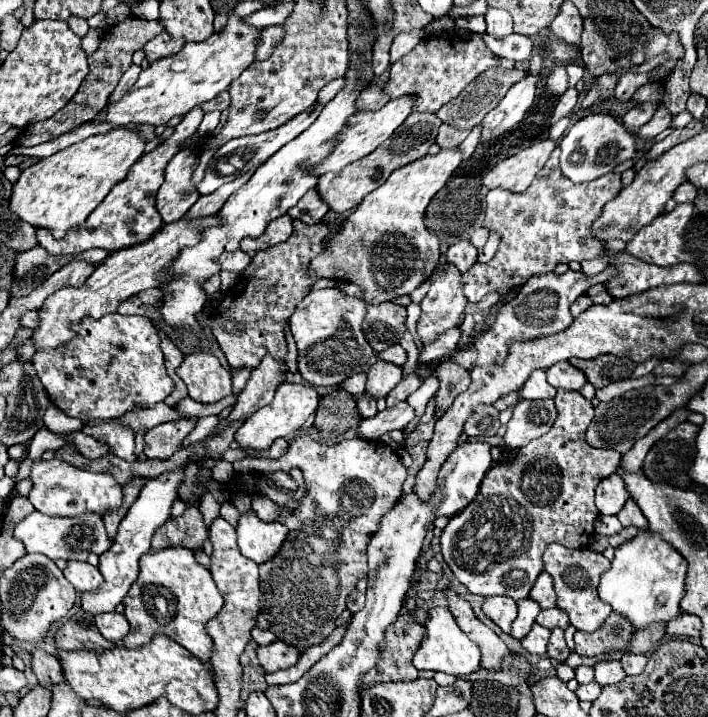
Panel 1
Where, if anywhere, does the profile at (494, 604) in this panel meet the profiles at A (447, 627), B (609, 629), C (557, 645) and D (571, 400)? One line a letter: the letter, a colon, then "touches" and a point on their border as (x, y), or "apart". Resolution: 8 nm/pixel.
A: apart
B: apart
C: apart
D: touches (502, 595)

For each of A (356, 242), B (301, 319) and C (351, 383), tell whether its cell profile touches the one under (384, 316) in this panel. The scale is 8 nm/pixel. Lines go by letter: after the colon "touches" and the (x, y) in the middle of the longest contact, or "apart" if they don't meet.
A: touches (378, 304)
B: touches (363, 331)
C: apart

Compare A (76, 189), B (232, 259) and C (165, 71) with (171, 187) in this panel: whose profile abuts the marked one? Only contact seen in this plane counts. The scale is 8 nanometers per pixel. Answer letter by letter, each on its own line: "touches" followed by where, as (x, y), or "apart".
A: apart
B: apart
C: apart

